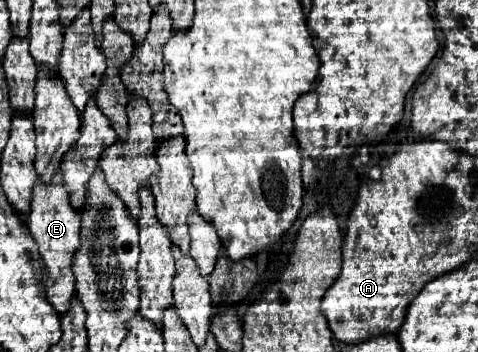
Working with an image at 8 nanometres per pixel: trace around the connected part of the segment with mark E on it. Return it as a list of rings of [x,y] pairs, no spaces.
[[[61,171],[53,175],[51,185],[43,185],[41,181],[35,183],[27,227],[29,227],[31,237],[39,245],[39,257],[43,259],[43,263],[47,267],[45,275],[41,275],[41,283],[45,287],[47,301],[61,315],[61,313],[65,313],[65,309],[69,309],[69,301],[73,299],[73,293],[75,293],[75,277],[73,277],[71,265],[73,265],[73,253],[77,253],[77,249],[81,247],[81,239],[79,239],[81,215],[69,203],[69,195],[65,191]]]

